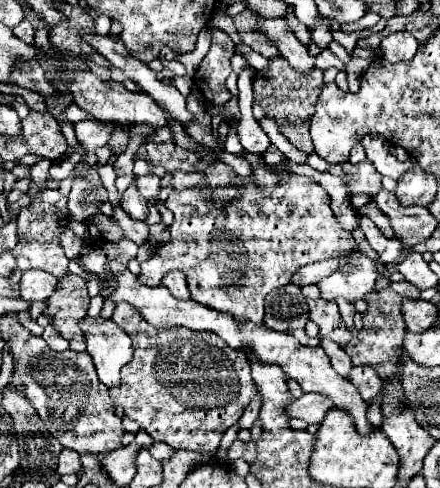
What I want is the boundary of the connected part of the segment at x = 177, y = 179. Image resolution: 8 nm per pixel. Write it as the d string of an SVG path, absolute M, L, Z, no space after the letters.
M184 171L172 173L172 189L176 189L176 191L198 187L198 185L202 185L202 187L206 185L204 173L184 173Z

